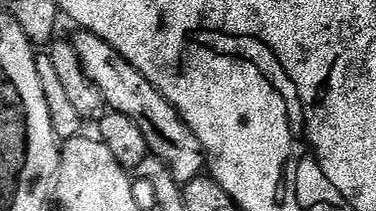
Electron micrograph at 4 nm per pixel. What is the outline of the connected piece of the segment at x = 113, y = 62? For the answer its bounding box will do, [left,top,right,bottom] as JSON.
[70,30,206,186]

